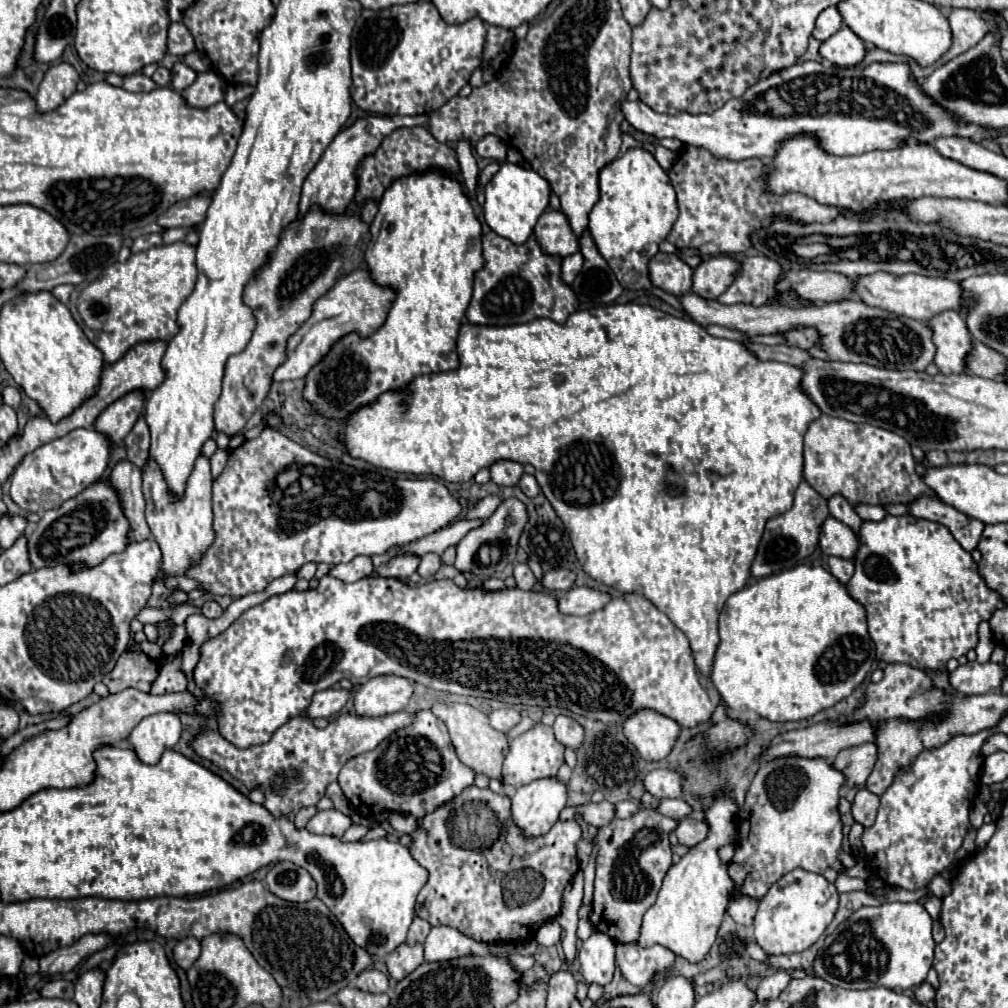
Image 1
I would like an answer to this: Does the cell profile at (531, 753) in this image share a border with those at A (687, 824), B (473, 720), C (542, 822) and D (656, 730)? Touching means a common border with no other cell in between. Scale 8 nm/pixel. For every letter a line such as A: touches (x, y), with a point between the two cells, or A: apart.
A: apart
B: touches (503, 761)
C: touches (534, 780)
D: apart

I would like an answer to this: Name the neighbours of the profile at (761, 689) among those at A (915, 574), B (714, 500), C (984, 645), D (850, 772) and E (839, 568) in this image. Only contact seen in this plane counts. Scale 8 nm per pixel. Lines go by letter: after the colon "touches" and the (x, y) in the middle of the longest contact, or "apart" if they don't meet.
A: touches (865, 620)
B: touches (717, 625)
C: apart
D: apart
E: touches (836, 578)

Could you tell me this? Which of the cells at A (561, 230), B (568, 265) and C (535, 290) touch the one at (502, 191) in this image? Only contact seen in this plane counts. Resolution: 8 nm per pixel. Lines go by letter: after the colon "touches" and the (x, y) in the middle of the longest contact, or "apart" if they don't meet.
A: touches (537, 220)
B: apart
C: touches (509, 238)

